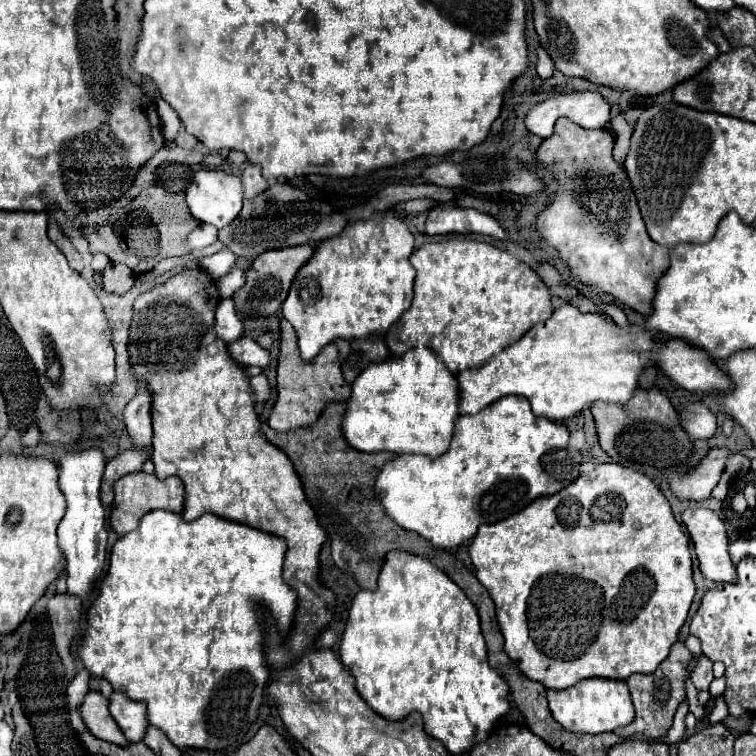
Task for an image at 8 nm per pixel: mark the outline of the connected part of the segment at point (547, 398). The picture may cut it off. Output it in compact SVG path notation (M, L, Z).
M567 303L555 309L555 313L547 321L541 321L539 325L531 327L517 343L509 345L505 351L499 351L483 367L459 373L459 409L461 413L479 413L481 409L485 409L487 405L495 403L505 395L519 395L531 403L535 415L549 417L553 421L565 421L595 401L627 403L639 389L639 377L647 367L663 369L663 373L669 379L673 379L679 387L691 393L723 393L733 387L727 373L719 369L703 349L691 347L681 339L667 339L659 343L651 337L651 333L645 327L637 323L629 323L629 327L619 327L611 319L605 319L601 313L583 313L575 305Z

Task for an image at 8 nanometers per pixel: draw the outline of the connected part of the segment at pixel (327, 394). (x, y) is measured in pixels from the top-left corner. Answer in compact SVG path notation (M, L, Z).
M285 319L281 321L281 353L279 353L279 365L277 365L277 403L269 415L269 427L285 433L297 427L311 427L319 415L323 413L325 405L331 401L349 401L351 387L343 381L343 375L339 371L339 359L337 349L333 343L323 347L323 351L311 359L303 361L299 357L297 349L297 335L291 323Z

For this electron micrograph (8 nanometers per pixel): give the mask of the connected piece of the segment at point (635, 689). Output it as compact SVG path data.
M677 641L671 647L669 659L665 659L653 675L631 675L631 679L627 679L627 687L631 691L637 715L635 715L635 721L631 725L615 729L613 733L623 737L623 739L627 739L631 735L637 735L637 733L641 733L649 739L665 737L667 731L673 725L673 717L675 717L675 711L677 711L679 703L685 701L685 679L687 679L687 669L689 669L691 659L693 659L693 655L687 651L687 647L681 641Z

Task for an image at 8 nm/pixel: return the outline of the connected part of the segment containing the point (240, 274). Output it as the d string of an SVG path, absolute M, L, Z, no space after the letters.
M233 267L227 275L223 275L217 281L217 287L219 287L219 293L221 293L223 299L233 297L243 285L245 285L245 271L239 269L239 267Z

